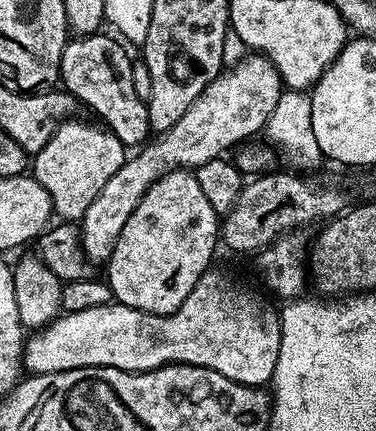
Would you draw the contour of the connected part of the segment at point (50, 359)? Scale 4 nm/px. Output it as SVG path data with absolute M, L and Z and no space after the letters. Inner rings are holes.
M209 270L202 274L202 278L198 278L186 302L182 302L182 306L178 306L178 310L168 316L155 316L115 302L106 306L94 306L91 310L64 312L47 328L41 328L27 337L22 364L29 373L37 376L79 368L117 368L127 372L149 372L167 364L189 364L214 370L239 384L264 386L271 381L274 366L278 366L281 323L282 317L262 297L239 288L226 273Z

